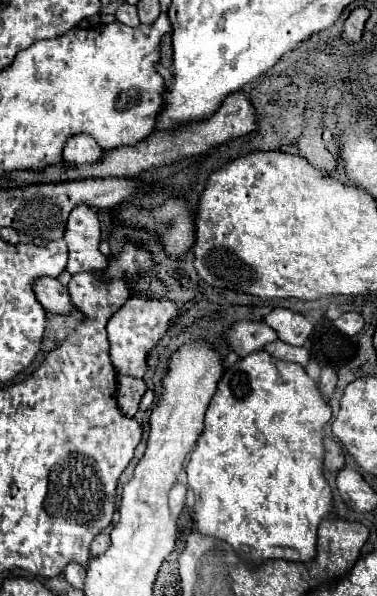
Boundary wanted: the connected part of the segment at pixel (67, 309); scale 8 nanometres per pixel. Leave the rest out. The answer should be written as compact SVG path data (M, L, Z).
M39 278L33 284L33 290L37 300L43 304L47 312L53 312L59 316L71 316L77 310L77 306L69 296L69 290L55 278Z

